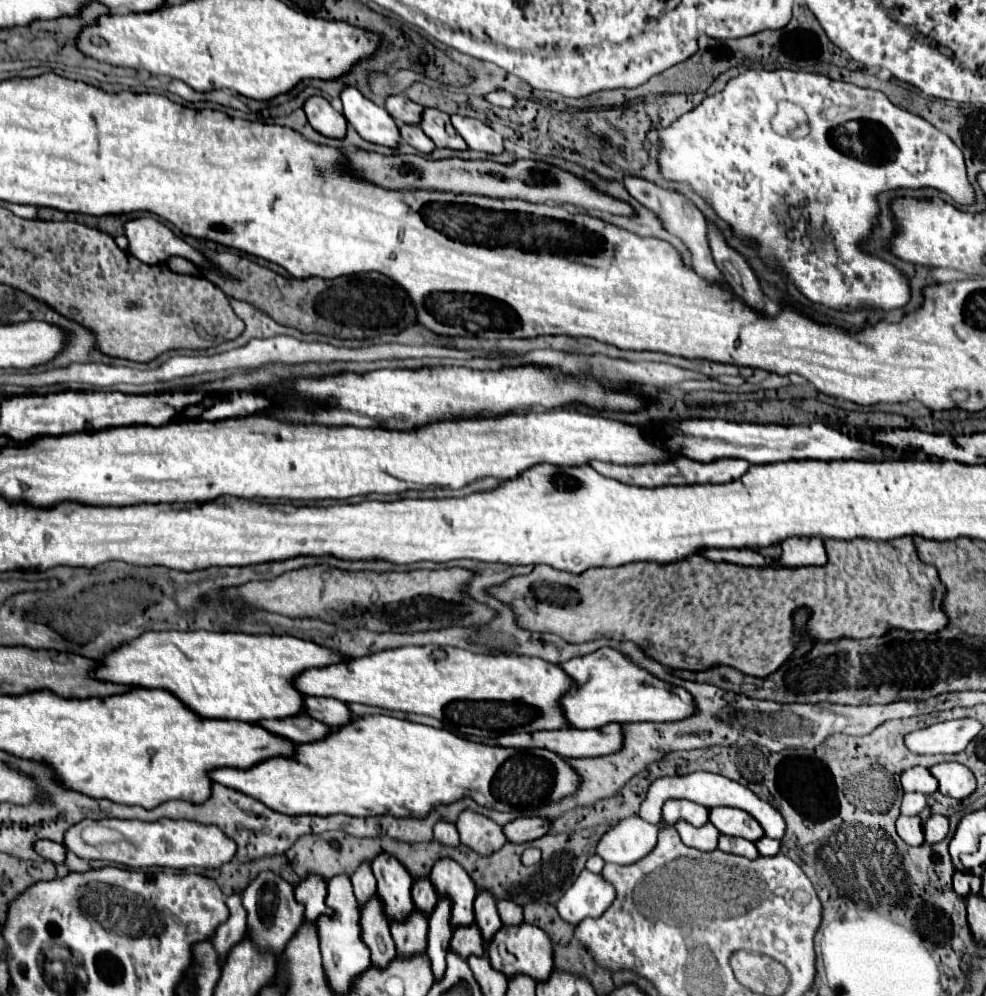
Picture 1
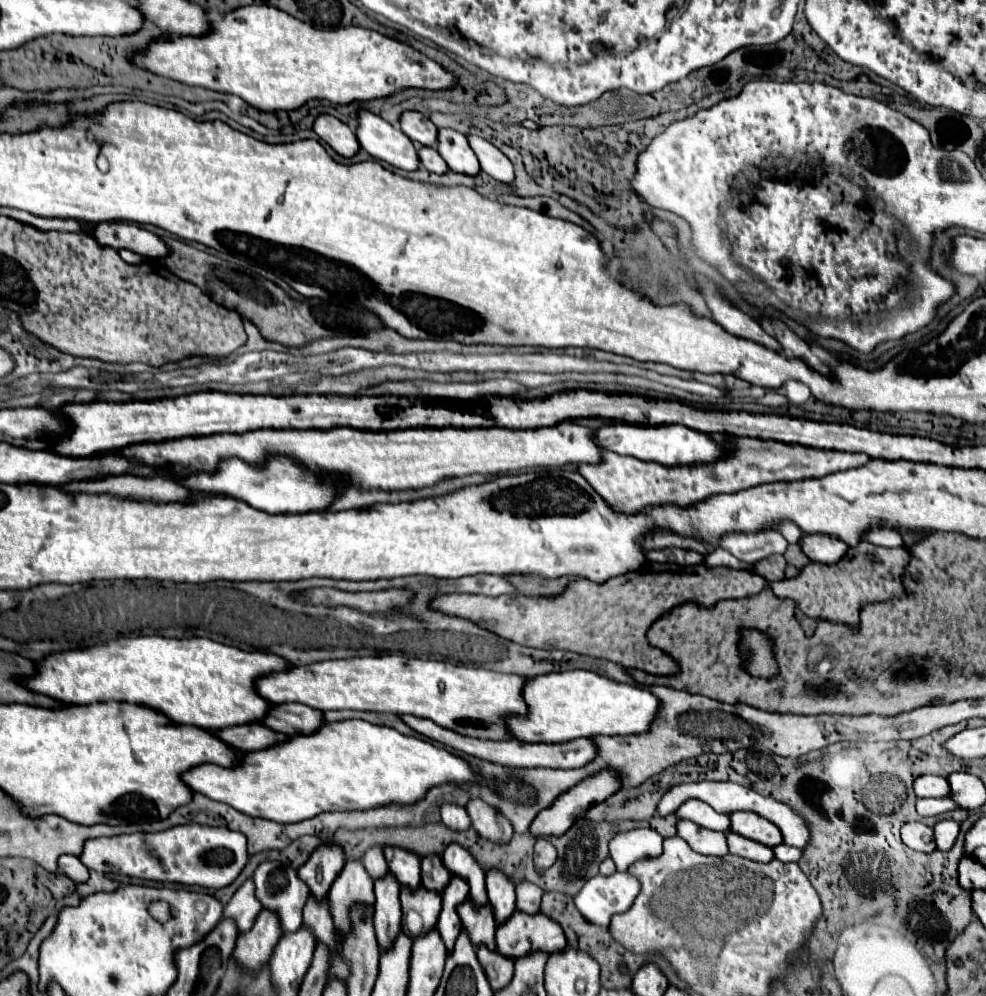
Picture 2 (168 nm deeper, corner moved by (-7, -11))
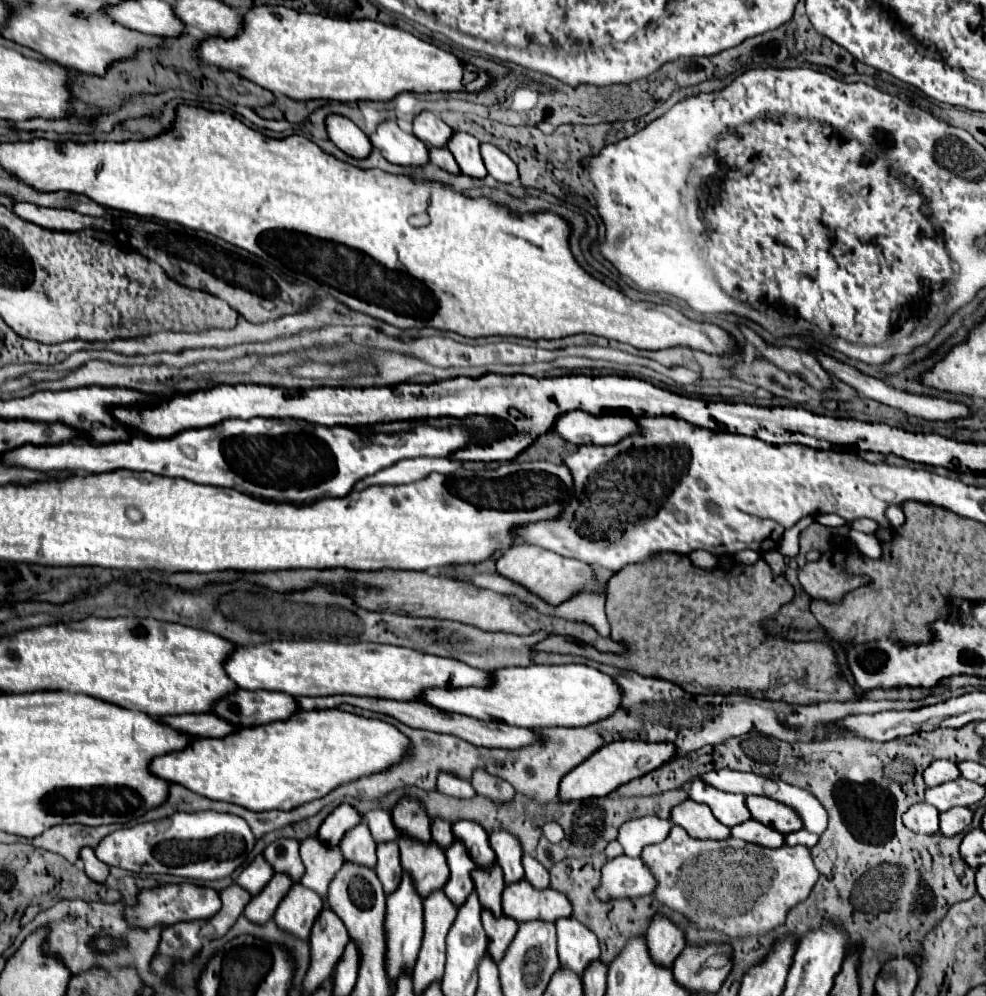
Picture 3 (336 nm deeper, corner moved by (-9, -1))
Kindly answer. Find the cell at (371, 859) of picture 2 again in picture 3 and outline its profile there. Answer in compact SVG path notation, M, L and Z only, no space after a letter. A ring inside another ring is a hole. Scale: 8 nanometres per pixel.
M375 808L365 814L365 820L369 824L369 830L375 838L375 842L391 842L397 840L397 828L393 828L391 810Z

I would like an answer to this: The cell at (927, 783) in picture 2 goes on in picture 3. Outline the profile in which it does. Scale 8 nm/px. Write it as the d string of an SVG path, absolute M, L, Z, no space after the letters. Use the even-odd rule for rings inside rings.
M935 760L935 762L923 772L923 778L925 778L925 784L927 784L927 786L939 786L939 784L943 784L943 782L949 782L949 780L959 778L959 768L957 768L955 762Z

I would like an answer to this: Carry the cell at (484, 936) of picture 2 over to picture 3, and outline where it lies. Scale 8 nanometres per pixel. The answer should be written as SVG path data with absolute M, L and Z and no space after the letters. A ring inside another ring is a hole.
M495 862L493 868L489 868L489 872L485 872L483 868L475 868L473 870L473 880L475 880L475 888L481 900L483 908L489 908L495 916L501 916L501 892L505 888L505 880L501 876L501 868Z

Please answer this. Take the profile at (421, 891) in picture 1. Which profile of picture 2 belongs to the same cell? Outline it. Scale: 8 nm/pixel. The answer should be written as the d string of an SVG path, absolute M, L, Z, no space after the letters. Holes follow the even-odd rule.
M427 856L421 860L421 886L431 892L443 892L451 874L445 870L439 856Z

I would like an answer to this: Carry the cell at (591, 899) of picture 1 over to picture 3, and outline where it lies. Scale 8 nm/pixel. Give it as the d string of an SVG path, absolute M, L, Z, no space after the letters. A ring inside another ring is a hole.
M621 854L603 866L597 898L635 898L651 894L653 888L657 888L657 880L653 872L649 872L649 866L645 866L641 858L629 858Z

